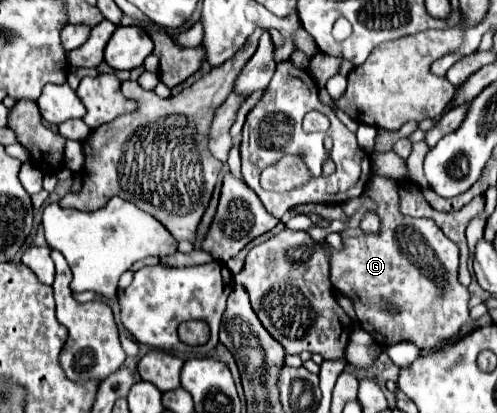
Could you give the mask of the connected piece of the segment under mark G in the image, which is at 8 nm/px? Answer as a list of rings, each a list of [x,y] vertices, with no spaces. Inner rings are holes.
[[[374,175],[366,183],[364,193],[378,203],[376,213],[382,219],[382,229],[372,235],[342,237],[342,249],[334,249],[326,243],[324,249],[330,255],[332,285],[352,297],[362,329],[374,335],[380,345],[414,341],[420,349],[428,349],[436,341],[458,333],[462,325],[470,323],[470,293],[456,279],[456,243],[452,243],[432,219],[416,219],[400,213],[398,183],[394,179]],[[380,299],[392,301],[398,313],[384,313]]]

